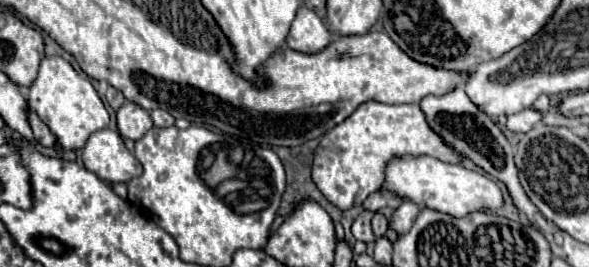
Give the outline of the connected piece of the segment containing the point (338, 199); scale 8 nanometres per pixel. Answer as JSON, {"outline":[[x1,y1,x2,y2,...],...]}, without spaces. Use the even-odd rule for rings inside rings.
{"outline":[[367,101,359,105,343,123,325,133,315,149,313,181,335,207,351,209,361,205,371,193,379,191,383,187,387,163,405,155,429,155,445,163,461,163,465,159,457,151,451,151,451,147,447,147,447,143,443,143,443,139,431,131,419,105,387,105]]}

